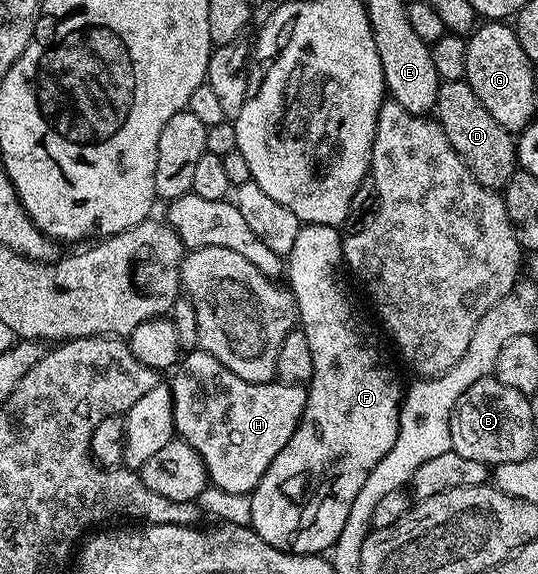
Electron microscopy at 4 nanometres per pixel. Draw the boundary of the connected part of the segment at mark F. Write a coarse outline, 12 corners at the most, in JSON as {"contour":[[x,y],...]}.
{"contour":[[344,237],[285,258],[313,354],[250,527],[326,553],[393,450],[405,393],[343,289]]}

